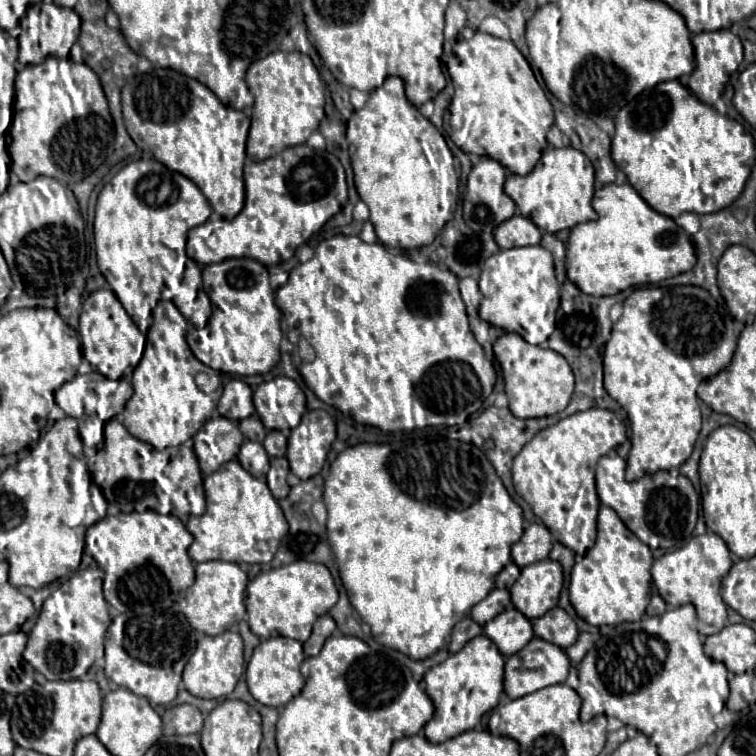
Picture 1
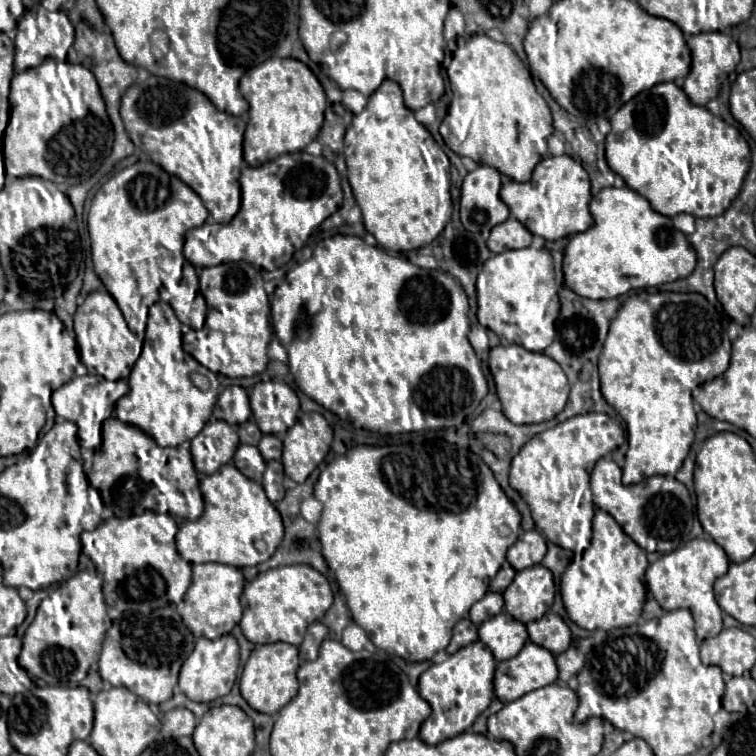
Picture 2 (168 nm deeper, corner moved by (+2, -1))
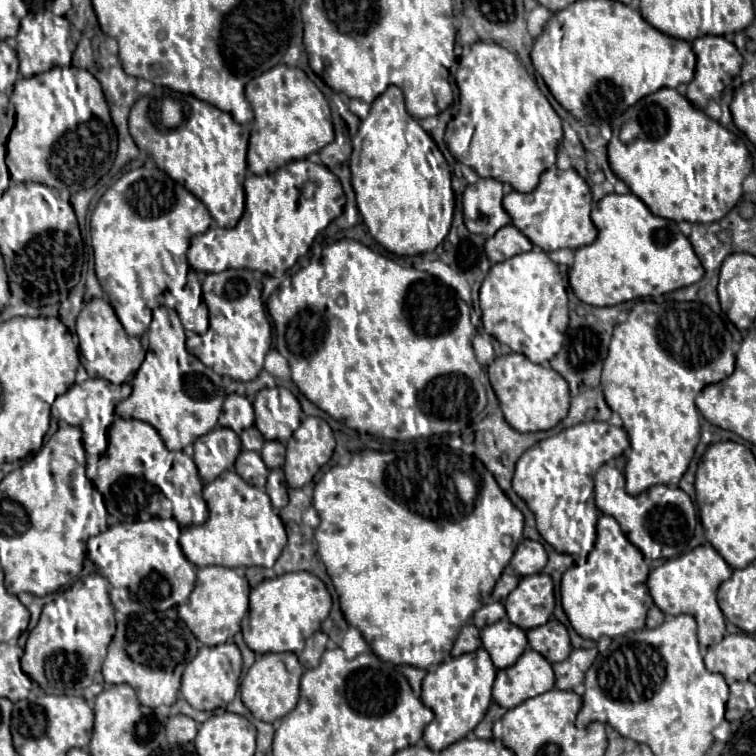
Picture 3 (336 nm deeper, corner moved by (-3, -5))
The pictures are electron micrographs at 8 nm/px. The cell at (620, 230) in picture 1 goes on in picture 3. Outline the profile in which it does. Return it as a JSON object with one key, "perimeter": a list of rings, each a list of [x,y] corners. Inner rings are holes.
{"perimeter":[[[608,194],[592,208],[592,222],[598,228],[598,238],[582,248],[576,248],[574,266],[568,273],[569,286],[574,294],[592,306],[616,306],[634,298],[660,296],[698,282],[704,276],[704,268],[680,228],[666,218],[658,218],[648,206],[634,194]]]}

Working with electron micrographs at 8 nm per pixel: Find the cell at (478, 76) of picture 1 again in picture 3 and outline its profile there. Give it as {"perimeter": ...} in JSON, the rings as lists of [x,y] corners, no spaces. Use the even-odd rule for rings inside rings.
{"perimeter":[[[476,42],[476,44],[472,44],[472,48],[470,48],[467,54],[459,58],[461,50],[459,46],[454,46],[454,54],[456,56],[455,63],[459,62],[459,68],[458,72],[456,72],[456,76],[452,76],[452,78],[454,81],[454,78],[456,78],[456,84],[458,84],[458,90],[460,90],[460,108],[458,114],[449,122],[445,132],[445,142],[449,151],[459,162],[470,166],[470,168],[474,168],[474,170],[478,172],[478,176],[484,176],[484,178],[488,178],[488,176],[490,176],[490,178],[498,178],[500,182],[512,184],[512,188],[518,190],[518,192],[530,192],[530,190],[534,190],[534,188],[538,186],[540,174],[542,174],[544,170],[552,168],[554,162],[556,162],[558,142],[562,140],[562,124],[560,124],[558,114],[554,112],[554,108],[552,108],[550,102],[546,100],[546,96],[544,96],[544,94],[540,92],[540,88],[536,86],[536,80],[526,72],[524,64],[518,60],[518,56],[516,56],[514,52],[506,50],[504,46],[500,46],[500,44],[496,44],[496,42]]]}

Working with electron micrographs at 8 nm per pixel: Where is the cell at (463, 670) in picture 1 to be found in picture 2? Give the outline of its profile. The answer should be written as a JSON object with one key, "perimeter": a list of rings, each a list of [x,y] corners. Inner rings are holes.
{"perimeter":[[[481,640],[457,650],[445,662],[429,666],[419,678],[419,694],[429,702],[431,716],[423,722],[419,738],[427,744],[439,744],[473,726],[477,716],[491,704],[493,672],[495,658]]]}

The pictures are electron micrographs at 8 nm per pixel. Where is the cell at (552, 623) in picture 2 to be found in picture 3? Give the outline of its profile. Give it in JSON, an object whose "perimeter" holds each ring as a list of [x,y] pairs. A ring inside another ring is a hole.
{"perimeter":[[[550,618],[550,622],[546,622],[544,626],[528,630],[526,636],[528,636],[530,648],[538,650],[550,662],[562,662],[572,652],[568,630],[556,618]]]}

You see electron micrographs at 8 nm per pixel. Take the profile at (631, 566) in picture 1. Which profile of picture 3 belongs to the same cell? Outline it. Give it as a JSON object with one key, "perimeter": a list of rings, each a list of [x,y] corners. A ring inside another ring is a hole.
{"perimeter":[[[602,514],[598,518],[596,532],[598,538],[594,550],[587,558],[576,560],[570,570],[566,570],[566,574],[562,576],[562,608],[572,628],[582,638],[614,638],[632,630],[642,630],[648,606],[652,606],[652,598],[646,590],[650,566],[646,564],[642,552],[634,544],[630,544],[630,540],[622,534],[618,522],[612,516]]]}

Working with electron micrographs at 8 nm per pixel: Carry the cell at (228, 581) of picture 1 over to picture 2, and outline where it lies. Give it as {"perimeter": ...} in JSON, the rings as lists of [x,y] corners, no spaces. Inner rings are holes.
{"perimeter":[[[207,562],[207,564],[193,564],[193,582],[185,592],[183,602],[179,604],[179,614],[193,630],[195,638],[209,638],[215,640],[223,634],[229,634],[235,624],[241,620],[241,594],[243,594],[243,572],[235,566]]]}

